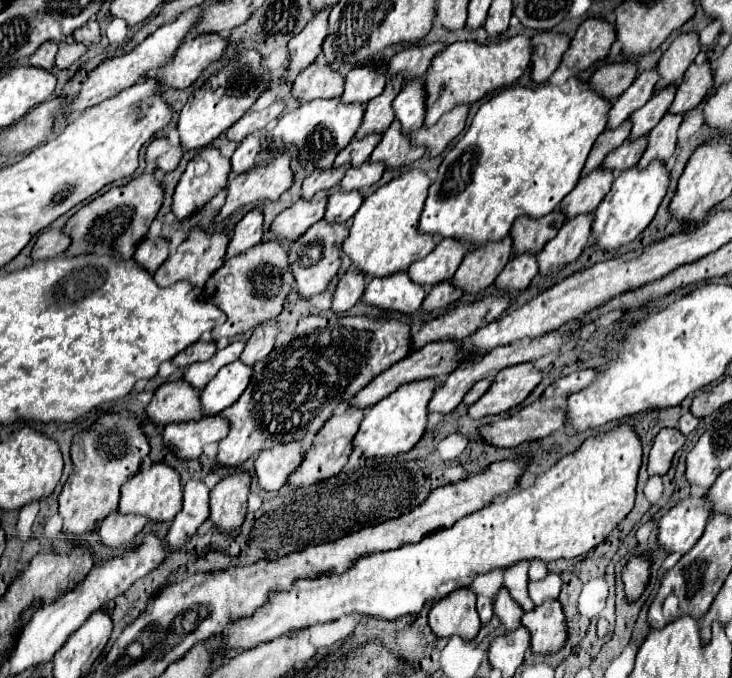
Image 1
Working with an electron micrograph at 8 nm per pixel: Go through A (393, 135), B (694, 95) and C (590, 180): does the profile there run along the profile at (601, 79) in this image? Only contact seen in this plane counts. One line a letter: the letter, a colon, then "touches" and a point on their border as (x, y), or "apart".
A: apart
B: apart
C: apart

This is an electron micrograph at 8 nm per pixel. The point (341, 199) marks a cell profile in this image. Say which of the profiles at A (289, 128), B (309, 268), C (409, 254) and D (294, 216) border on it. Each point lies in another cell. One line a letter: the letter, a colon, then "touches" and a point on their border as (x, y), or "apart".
A: apart
B: touches (335, 222)
C: touches (356, 210)
D: touches (326, 206)

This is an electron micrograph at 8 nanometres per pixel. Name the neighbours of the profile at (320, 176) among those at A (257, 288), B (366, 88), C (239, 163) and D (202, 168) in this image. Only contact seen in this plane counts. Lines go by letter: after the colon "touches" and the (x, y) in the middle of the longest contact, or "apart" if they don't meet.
A: apart
B: apart
C: apart
D: apart

